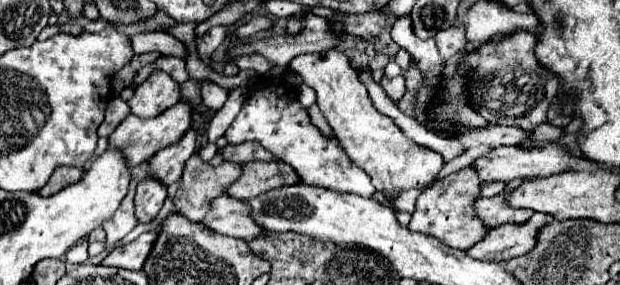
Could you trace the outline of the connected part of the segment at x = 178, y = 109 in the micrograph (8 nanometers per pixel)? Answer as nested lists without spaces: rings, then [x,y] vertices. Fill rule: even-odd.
[[[181,99],[177,105],[169,107],[165,113],[153,117],[153,119],[141,119],[135,115],[129,115],[121,121],[121,125],[109,135],[109,145],[111,147],[119,147],[125,151],[127,155],[127,163],[131,167],[139,167],[145,165],[147,161],[151,161],[151,157],[159,151],[165,149],[167,145],[175,145],[175,141],[179,141],[179,137],[183,137],[183,133],[191,127],[191,105]]]

